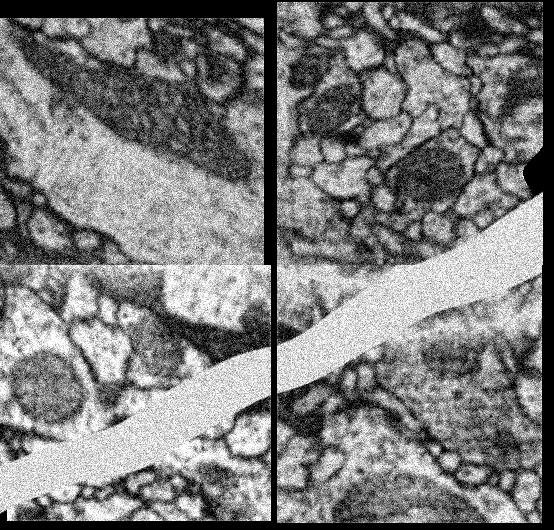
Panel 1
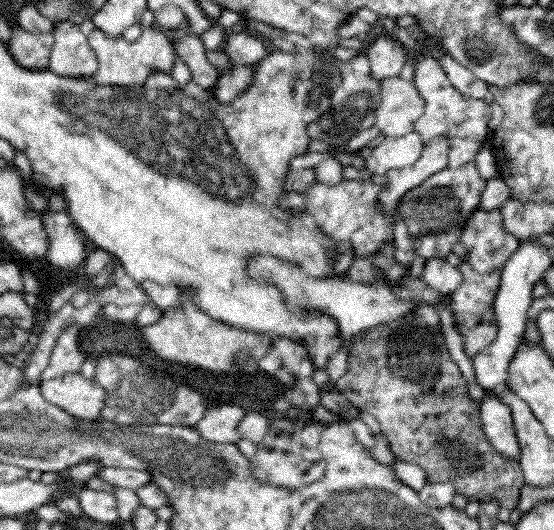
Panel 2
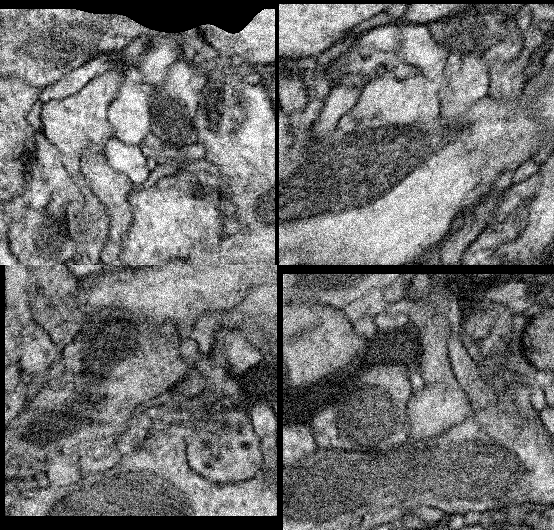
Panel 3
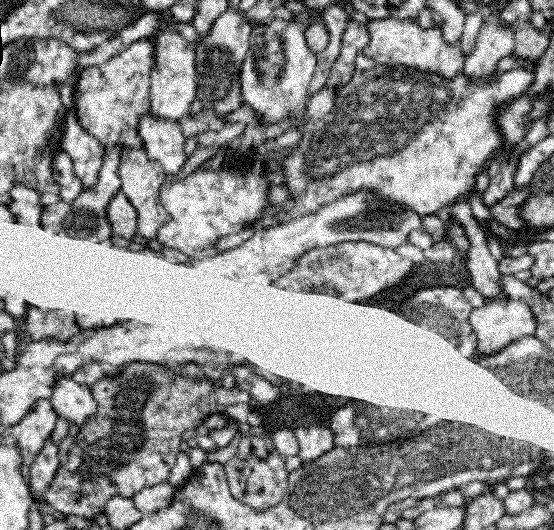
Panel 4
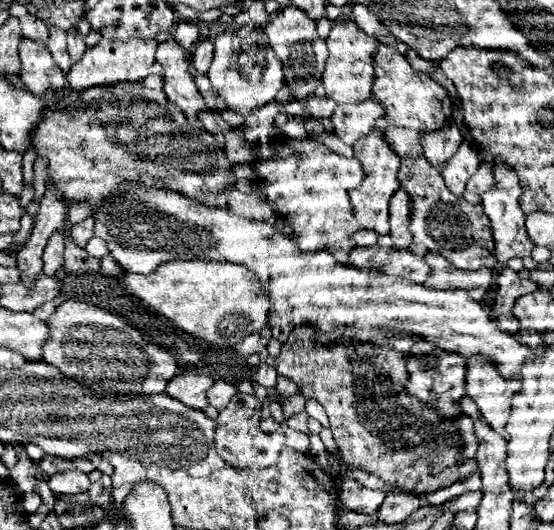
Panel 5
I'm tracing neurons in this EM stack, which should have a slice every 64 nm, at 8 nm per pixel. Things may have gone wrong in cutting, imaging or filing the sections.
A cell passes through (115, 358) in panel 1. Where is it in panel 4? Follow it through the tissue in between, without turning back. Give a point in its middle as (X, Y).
(501, 322)

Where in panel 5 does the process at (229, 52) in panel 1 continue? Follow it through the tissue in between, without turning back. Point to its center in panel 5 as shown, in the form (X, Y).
(202, 57)

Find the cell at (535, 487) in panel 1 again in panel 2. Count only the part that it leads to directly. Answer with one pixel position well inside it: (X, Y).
(488, 513)

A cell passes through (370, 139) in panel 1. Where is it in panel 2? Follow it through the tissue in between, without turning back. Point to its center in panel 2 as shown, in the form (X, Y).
(399, 153)

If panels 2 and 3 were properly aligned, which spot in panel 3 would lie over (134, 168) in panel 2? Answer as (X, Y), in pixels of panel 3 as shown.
(392, 197)

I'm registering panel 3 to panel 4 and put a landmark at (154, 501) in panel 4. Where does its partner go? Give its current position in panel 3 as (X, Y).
(99, 469)

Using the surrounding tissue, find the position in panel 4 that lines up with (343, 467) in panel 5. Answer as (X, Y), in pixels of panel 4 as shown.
(171, 478)

